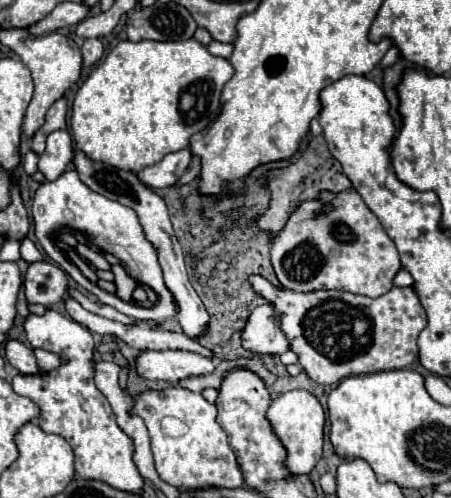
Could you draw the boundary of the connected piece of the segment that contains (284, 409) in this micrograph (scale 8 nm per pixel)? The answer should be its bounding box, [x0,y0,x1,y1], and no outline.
[267,390,325,474]

